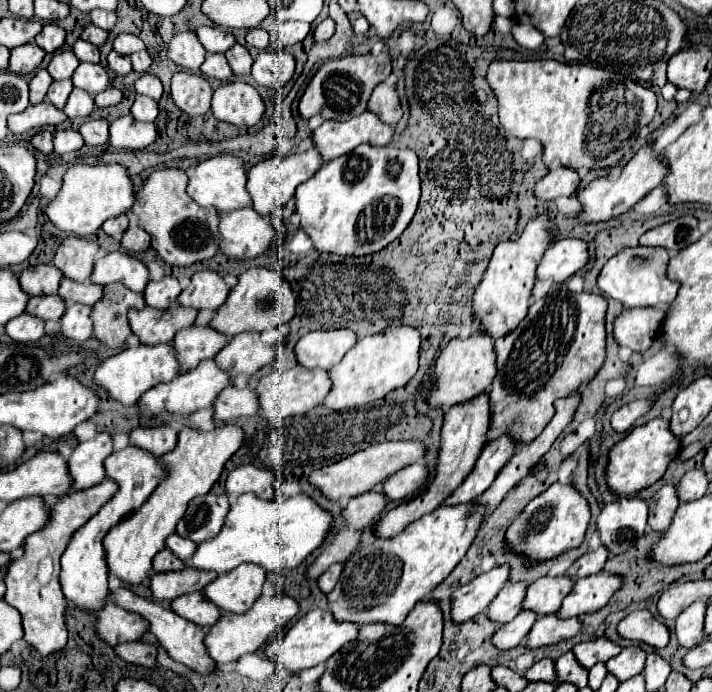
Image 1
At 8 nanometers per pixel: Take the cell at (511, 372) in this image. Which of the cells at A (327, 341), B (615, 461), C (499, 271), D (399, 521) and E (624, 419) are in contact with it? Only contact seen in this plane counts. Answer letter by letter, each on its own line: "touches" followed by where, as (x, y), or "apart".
A: apart
B: apart
C: touches (515, 327)
D: touches (489, 417)
E: apart

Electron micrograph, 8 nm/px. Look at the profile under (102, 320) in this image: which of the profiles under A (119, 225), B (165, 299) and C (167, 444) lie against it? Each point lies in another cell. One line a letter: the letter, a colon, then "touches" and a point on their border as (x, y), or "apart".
A: apart
B: touches (144, 299)
C: apart

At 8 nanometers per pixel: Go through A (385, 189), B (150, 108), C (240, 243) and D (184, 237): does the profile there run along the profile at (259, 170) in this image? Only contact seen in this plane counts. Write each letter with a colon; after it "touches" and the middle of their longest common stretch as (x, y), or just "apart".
A: touches (307, 179)
B: apart
C: touches (260, 213)
D: apart

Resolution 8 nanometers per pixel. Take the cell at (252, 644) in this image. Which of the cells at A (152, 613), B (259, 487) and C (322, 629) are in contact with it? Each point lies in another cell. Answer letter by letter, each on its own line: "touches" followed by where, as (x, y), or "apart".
A: touches (208, 652)
B: apart
C: touches (271, 640)

